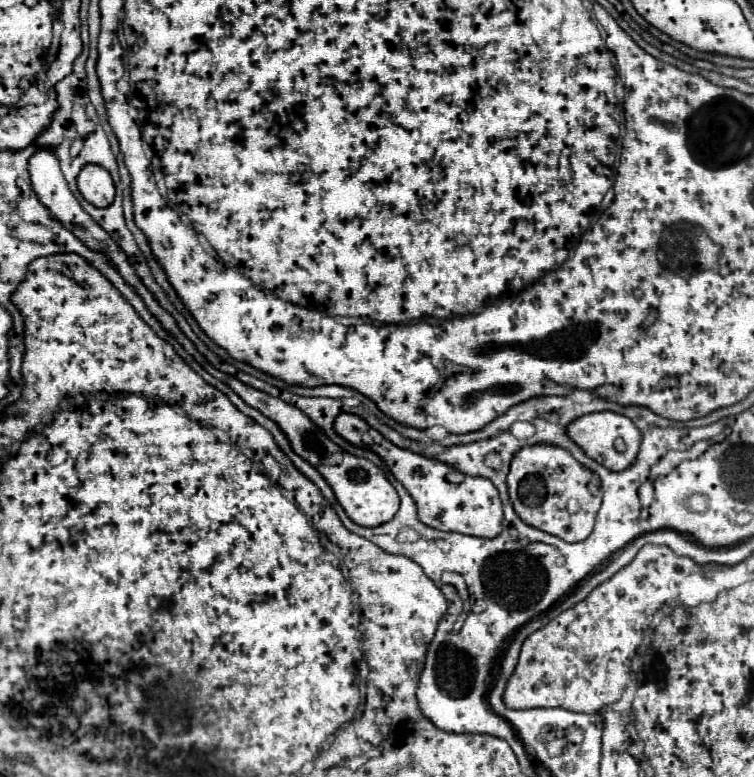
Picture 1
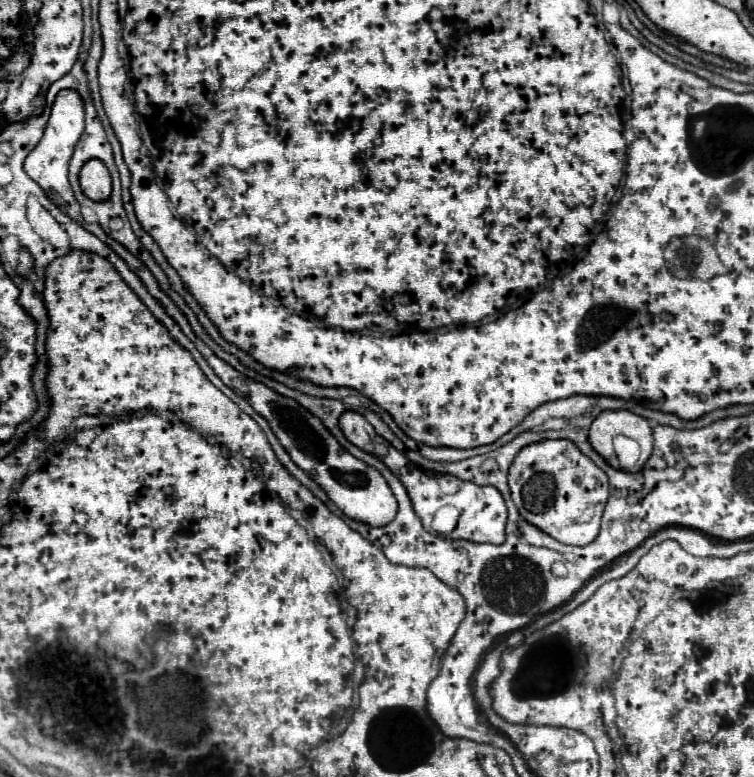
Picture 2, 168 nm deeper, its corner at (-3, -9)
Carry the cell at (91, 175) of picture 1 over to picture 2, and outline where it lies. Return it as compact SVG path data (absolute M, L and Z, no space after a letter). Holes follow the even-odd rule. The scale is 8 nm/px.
M90 159L80 171L80 187L86 197L94 201L104 201L112 193L112 181L108 167L100 159Z

